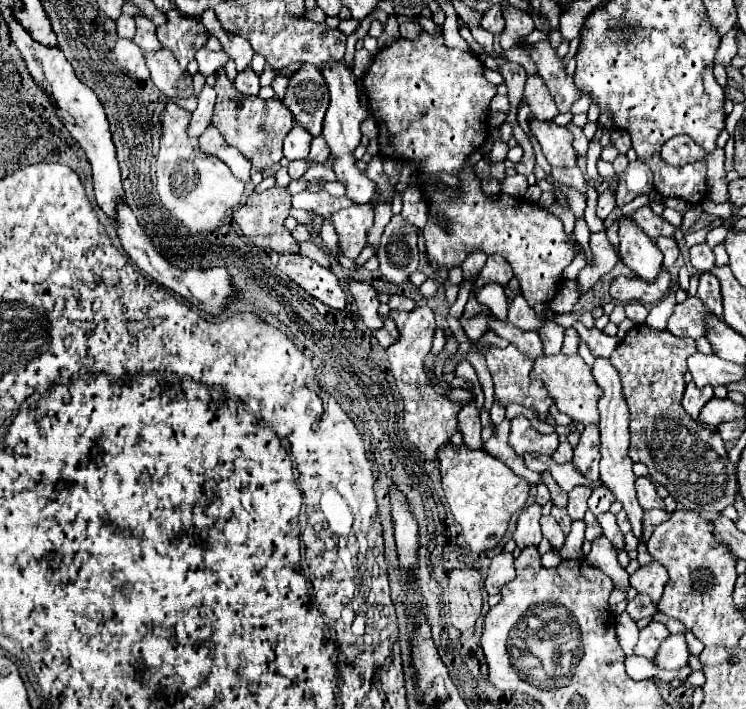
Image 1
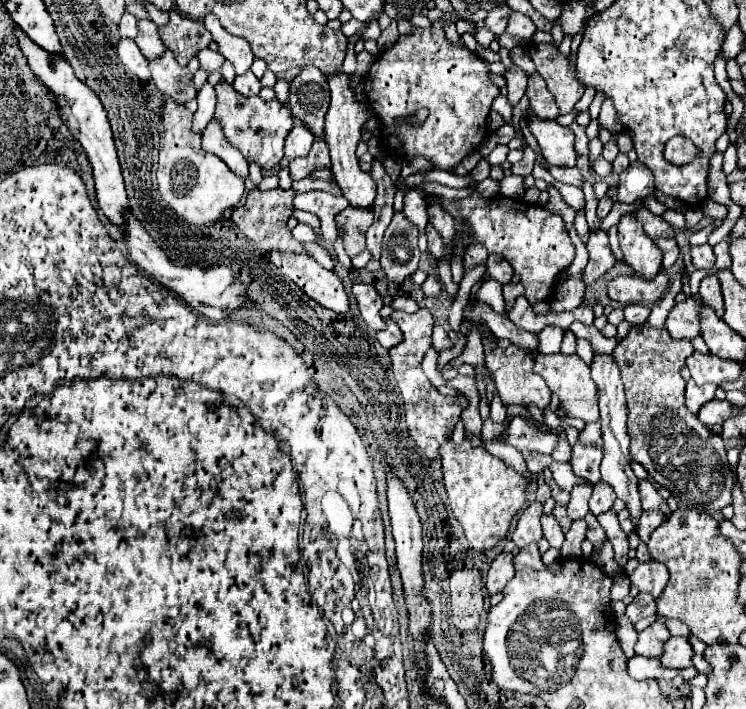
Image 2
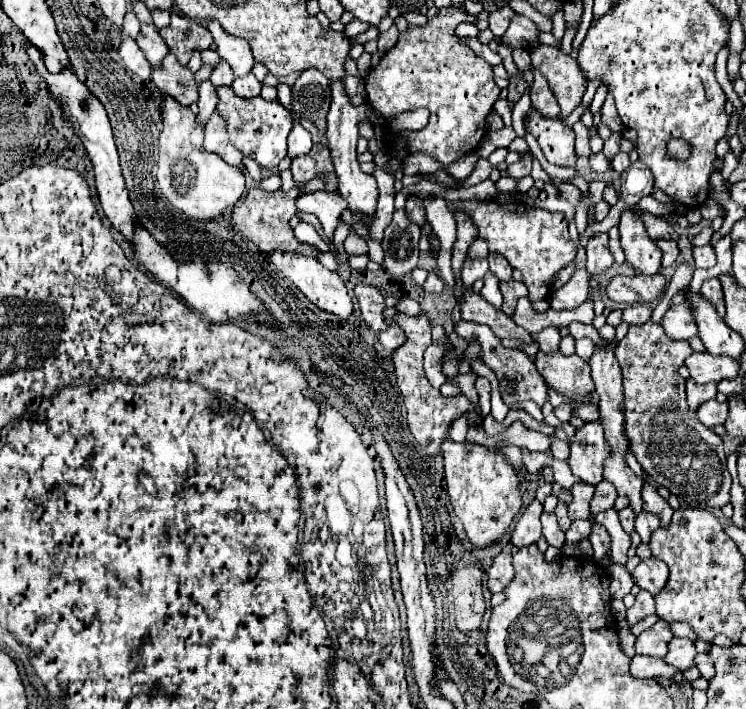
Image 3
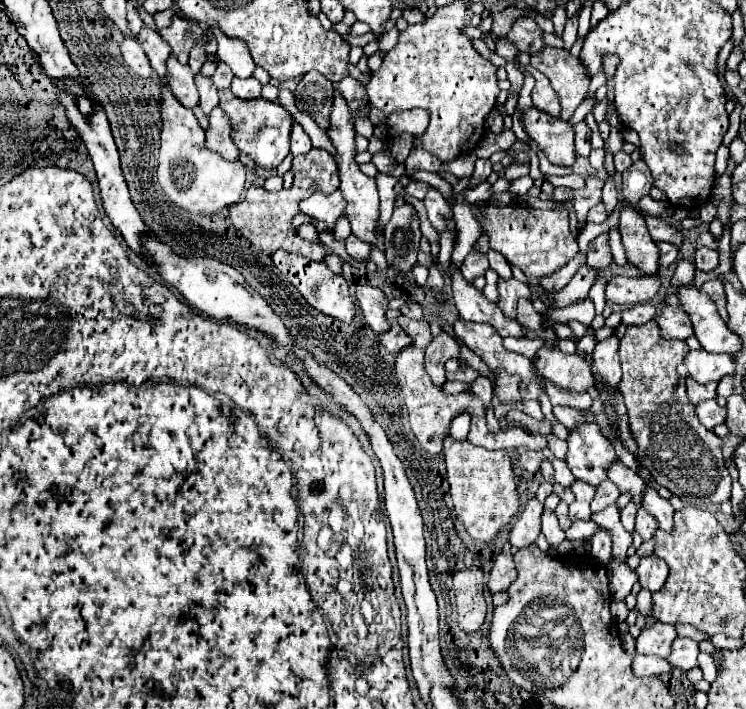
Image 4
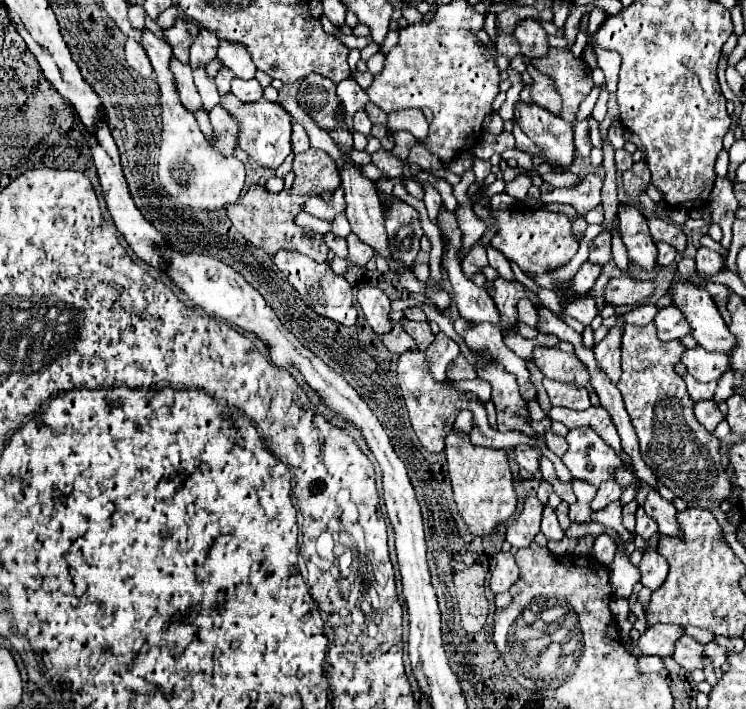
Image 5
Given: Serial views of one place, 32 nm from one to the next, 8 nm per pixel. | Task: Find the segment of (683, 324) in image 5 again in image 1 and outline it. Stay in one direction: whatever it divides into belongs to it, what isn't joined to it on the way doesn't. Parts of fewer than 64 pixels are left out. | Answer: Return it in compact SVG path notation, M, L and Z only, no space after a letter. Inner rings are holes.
M688 296L682 304L676 306L674 314L668 320L668 330L674 336L700 338L706 334L706 322L710 314L698 296Z

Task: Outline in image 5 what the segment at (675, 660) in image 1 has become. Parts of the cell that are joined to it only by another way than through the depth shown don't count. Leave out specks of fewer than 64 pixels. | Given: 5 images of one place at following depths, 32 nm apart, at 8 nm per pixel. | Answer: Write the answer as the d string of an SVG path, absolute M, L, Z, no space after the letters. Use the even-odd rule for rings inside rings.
M682 636L676 640L676 646L674 646L674 654L672 658L686 670L694 670L694 668L702 668L702 662L700 662L700 656L702 656L702 644L688 638L688 636Z

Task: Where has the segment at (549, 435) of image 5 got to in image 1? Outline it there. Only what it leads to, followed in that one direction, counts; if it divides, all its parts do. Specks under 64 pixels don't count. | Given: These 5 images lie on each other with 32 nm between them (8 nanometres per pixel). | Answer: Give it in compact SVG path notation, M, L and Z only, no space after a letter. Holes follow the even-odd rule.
M562 442L558 446L558 450L552 454L554 462L556 464L566 464L566 462L572 462L572 446L568 442Z

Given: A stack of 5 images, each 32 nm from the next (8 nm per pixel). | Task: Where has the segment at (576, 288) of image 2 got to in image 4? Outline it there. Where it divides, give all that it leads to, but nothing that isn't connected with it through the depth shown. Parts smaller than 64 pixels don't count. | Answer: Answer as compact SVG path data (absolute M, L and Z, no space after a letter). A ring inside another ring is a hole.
M586 264L580 266L580 270L574 274L574 278L558 292L554 292L554 306L556 308L566 308L576 302L582 302L588 298L588 290L596 278L596 272L588 268Z

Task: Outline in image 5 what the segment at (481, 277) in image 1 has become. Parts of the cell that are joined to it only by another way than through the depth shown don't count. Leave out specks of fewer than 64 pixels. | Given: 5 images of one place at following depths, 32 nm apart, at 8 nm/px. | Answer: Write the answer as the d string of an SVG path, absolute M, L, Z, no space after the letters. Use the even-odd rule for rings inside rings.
M488 246L488 262L498 272L498 276L502 276L504 280L514 280L514 274L510 270L510 262L492 246Z

